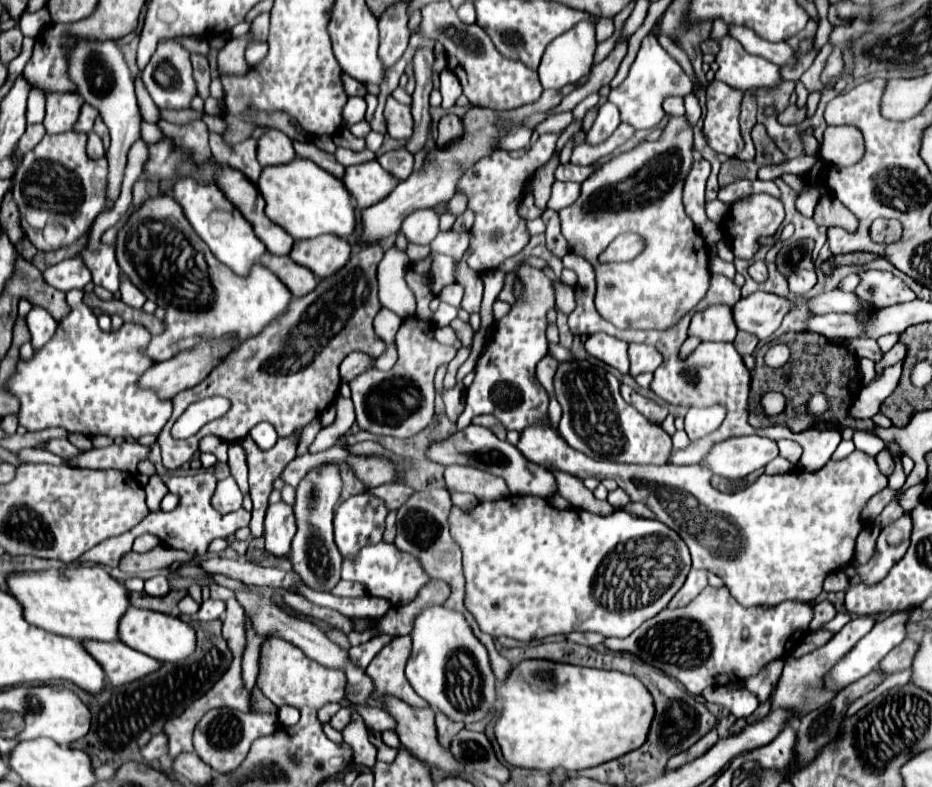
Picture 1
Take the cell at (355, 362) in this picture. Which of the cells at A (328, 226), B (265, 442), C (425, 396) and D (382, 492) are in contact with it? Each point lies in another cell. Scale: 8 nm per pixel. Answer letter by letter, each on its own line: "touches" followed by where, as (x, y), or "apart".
A: apart
B: apart
C: touches (360, 373)
D: apart

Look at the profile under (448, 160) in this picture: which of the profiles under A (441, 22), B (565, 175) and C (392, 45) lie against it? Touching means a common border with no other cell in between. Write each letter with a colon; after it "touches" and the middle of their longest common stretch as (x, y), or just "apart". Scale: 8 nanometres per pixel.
A: touches (508, 109)
B: apart
C: apart

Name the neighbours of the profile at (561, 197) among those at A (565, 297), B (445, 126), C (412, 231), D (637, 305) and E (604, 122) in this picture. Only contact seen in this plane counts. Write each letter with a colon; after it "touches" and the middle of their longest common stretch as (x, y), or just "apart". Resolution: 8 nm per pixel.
A: apart
B: apart
C: apart
D: touches (574, 202)
E: apart

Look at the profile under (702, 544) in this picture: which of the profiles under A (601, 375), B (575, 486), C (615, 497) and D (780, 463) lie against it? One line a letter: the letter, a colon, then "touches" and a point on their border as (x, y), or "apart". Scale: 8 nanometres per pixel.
A: touches (604, 458)
B: touches (568, 473)
C: touches (625, 492)
D: touches (781, 473)

